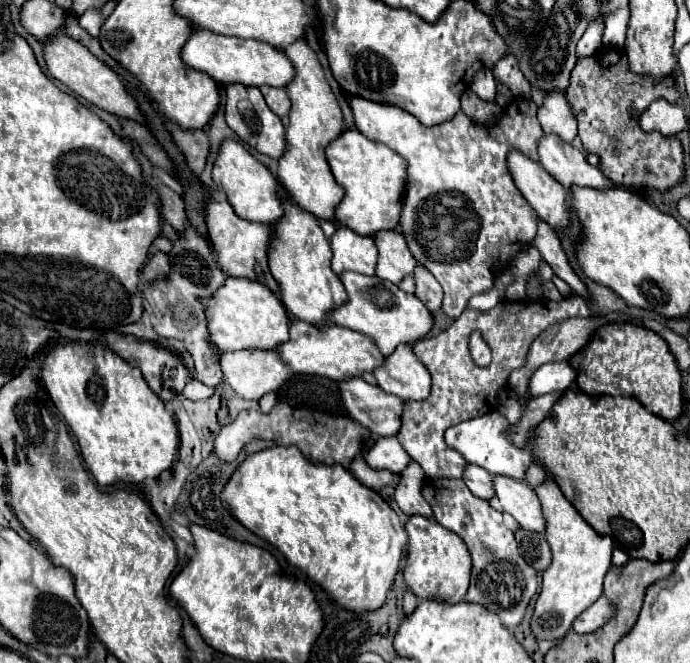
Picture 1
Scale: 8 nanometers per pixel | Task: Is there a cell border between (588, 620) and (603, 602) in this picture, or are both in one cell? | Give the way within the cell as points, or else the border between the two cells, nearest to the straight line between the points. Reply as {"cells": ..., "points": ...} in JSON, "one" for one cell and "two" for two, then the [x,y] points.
{"cells":"one","points":[[593,611]]}

